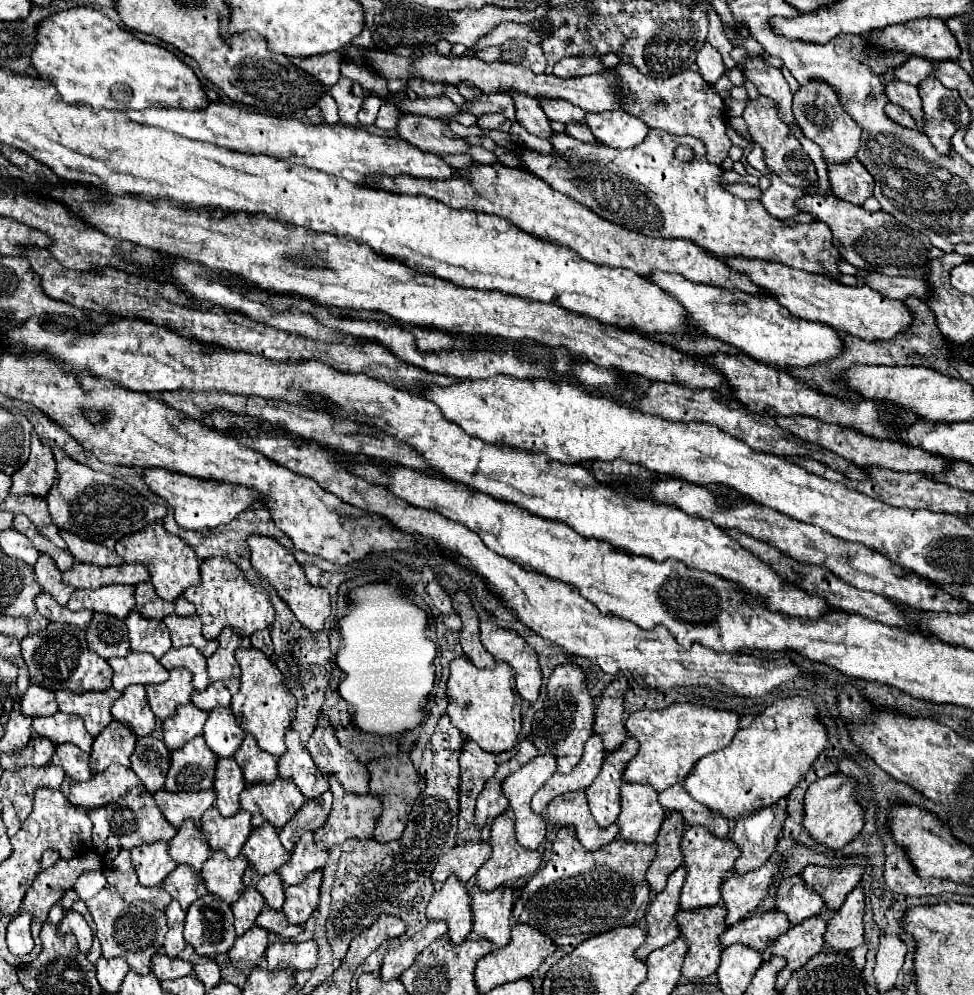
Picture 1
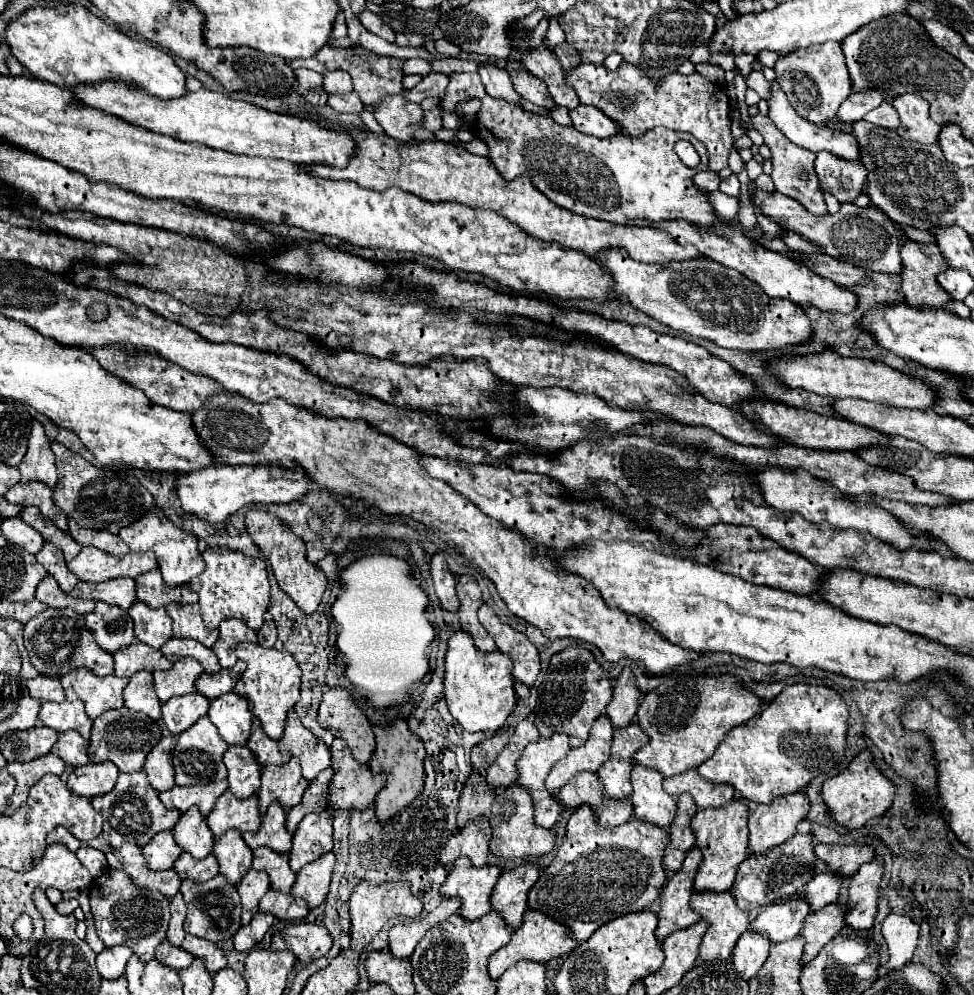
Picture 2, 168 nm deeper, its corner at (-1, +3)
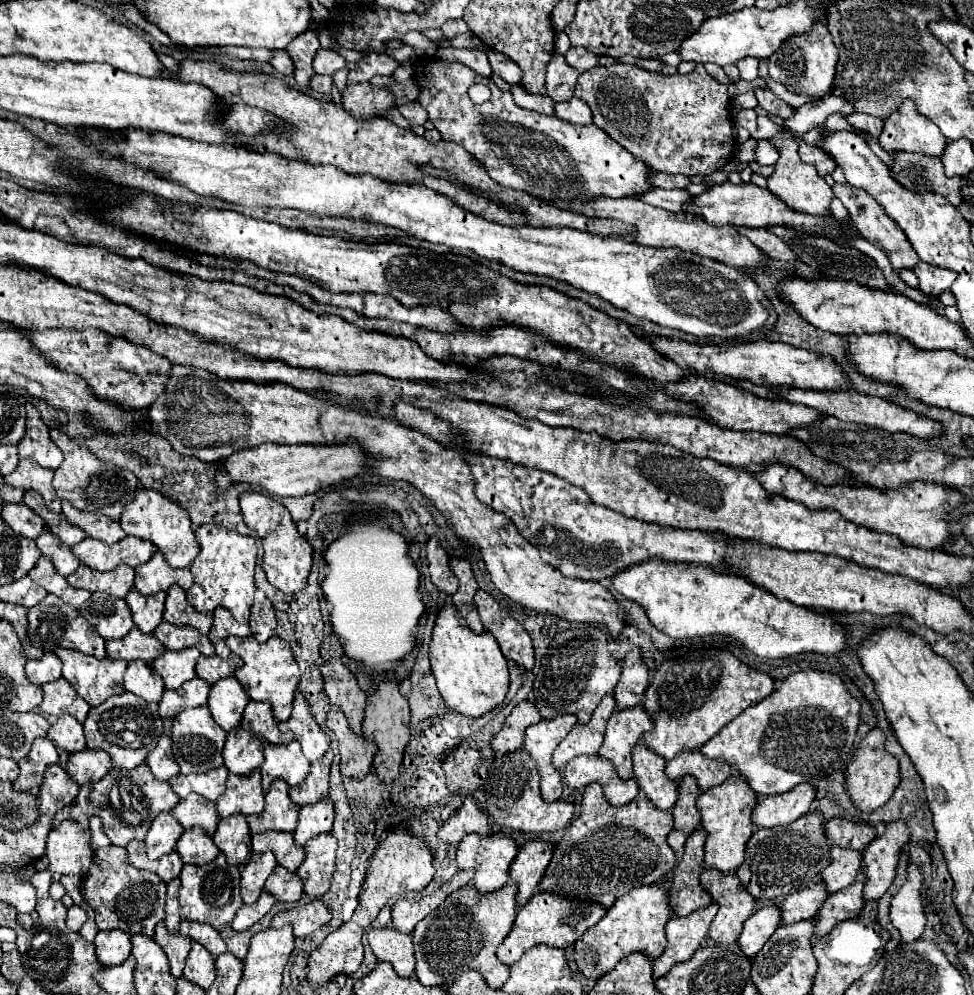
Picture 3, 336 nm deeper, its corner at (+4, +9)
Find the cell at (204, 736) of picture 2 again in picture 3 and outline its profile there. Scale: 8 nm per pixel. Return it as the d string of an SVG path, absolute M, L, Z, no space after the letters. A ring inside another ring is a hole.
M207 705L181 711L173 719L171 739L173 739L173 753L181 767L181 773L185 773L185 775L187 773L205 773L209 769L223 765L221 751L223 751L223 743L225 743L225 731L215 725Z

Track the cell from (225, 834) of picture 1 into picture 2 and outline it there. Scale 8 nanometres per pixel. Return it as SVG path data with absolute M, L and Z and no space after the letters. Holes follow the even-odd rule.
M224 791L216 801L214 809L206 817L214 837L222 837L226 831L236 829L242 835L248 831L258 831L260 827L260 809L256 795L240 801L232 797L230 791Z

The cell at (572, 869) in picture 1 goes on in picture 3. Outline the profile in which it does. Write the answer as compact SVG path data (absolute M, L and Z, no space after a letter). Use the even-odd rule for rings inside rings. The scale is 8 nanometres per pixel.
M591 783L583 793L579 815L567 827L563 839L555 843L551 863L539 889L571 899L595 901L609 909L617 897L635 887L659 883L675 867L677 857L667 845L671 829L671 811L653 807L645 795L635 797L625 807L611 807L603 787Z

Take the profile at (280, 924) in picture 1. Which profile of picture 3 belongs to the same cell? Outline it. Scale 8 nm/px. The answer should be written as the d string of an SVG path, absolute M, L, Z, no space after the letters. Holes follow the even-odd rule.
M277 865L265 881L265 891L275 895L279 901L297 903L303 895L303 883L301 877L297 877L297 873L291 873L285 867Z

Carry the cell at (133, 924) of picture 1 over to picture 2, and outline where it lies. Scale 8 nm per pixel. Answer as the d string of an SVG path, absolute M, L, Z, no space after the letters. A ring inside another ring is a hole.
M106 869L90 885L90 909L96 921L96 933L106 947L126 945L132 949L140 961L154 959L154 949L162 939L166 939L166 929L170 921L168 899L150 889L138 889L132 885L130 877L122 871Z

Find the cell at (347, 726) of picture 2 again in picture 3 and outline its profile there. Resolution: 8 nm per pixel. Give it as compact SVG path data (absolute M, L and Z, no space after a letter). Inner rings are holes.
M331 659L321 665L325 679L325 693L331 699L331 705L341 707L349 725L357 735L361 735L361 723L365 715L365 691L359 687L357 677L341 663L341 659Z

